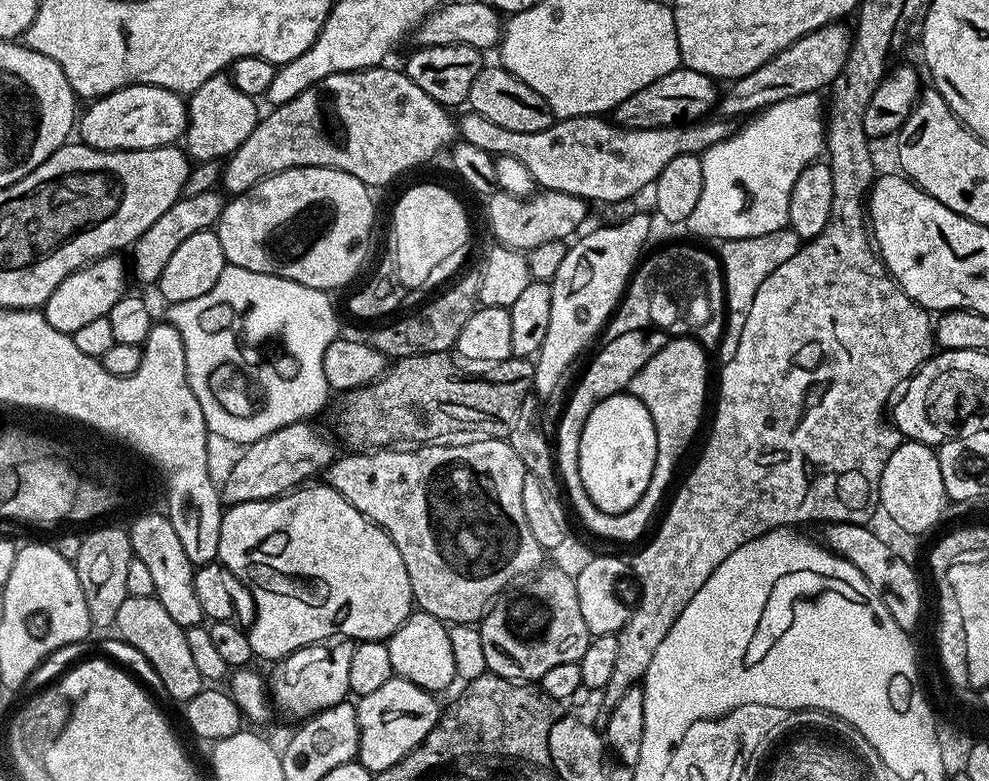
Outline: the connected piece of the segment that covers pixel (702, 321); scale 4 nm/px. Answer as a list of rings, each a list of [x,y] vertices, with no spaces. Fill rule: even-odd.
[[[682,245],[664,248],[656,252],[648,261],[637,267],[628,287],[611,319],[602,332],[603,341],[611,342],[616,333],[624,332],[638,324],[638,310],[642,320],[642,298],[648,298],[650,304],[658,306],[658,328],[666,322],[664,331],[673,337],[698,337],[705,346],[719,345],[726,323],[726,293],[722,265],[715,251],[707,252],[696,248],[692,252],[692,268],[688,265],[688,252]]]

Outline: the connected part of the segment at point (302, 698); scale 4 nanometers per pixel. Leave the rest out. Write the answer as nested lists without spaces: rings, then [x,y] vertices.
[[[340,638],[335,642],[310,644],[285,656],[273,667],[276,669],[272,677],[269,675],[266,680],[275,711],[279,715],[281,712],[284,716],[307,718],[335,704],[345,703],[350,696],[350,658],[354,658],[355,649],[353,641]]]

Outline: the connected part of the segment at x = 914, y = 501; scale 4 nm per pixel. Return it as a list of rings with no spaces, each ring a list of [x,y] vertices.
[[[905,439],[898,450],[894,450],[890,458],[886,458],[880,483],[880,507],[886,509],[902,530],[920,534],[930,531],[943,518],[944,507],[949,507],[949,504],[937,449],[930,444]]]

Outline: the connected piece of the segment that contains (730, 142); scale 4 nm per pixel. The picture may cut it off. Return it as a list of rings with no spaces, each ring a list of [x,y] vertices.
[[[811,92],[771,104],[763,112],[755,113],[741,132],[740,129],[733,131],[722,142],[710,146],[702,159],[702,195],[686,221],[686,228],[696,236],[705,236],[708,240],[717,236],[717,241],[723,242],[754,238],[788,227],[790,190],[794,190],[798,174],[802,174],[806,166],[817,163],[819,156],[816,155],[819,152],[821,155],[826,148],[826,108],[820,99],[817,93]]]

